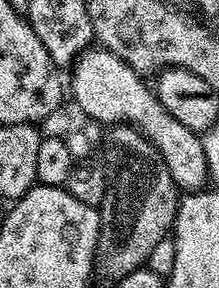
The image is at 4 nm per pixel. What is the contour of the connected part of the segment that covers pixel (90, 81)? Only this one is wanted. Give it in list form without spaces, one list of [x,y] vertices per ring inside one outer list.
[[[97,48],[98,50],[85,49],[83,53],[76,58],[74,65],[71,67],[72,73],[72,90],[70,86],[70,94],[74,97],[75,105],[81,106],[84,109],[87,117],[93,122],[99,124],[106,124],[106,122],[129,122],[128,126],[136,130],[143,127],[144,130],[150,130],[149,134],[155,146],[155,149],[160,152],[164,158],[172,158],[177,154],[176,166],[180,170],[188,170],[195,162],[199,163],[203,157],[202,142],[193,131],[183,126],[178,122],[163,107],[157,98],[157,91],[147,86],[143,82],[141,71],[136,70],[129,62],[124,62],[123,59],[118,57],[114,52],[105,48]]]

